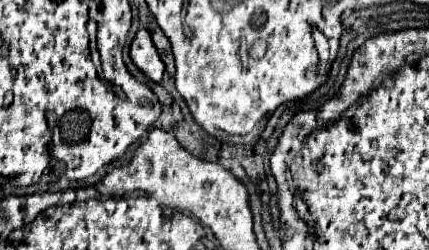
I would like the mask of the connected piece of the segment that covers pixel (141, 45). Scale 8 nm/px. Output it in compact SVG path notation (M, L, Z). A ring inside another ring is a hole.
M139 29L133 43L131 43L131 59L133 63L155 83L161 83L163 79L163 73L165 73L165 63L161 61L153 41L151 41L151 35L147 29Z

